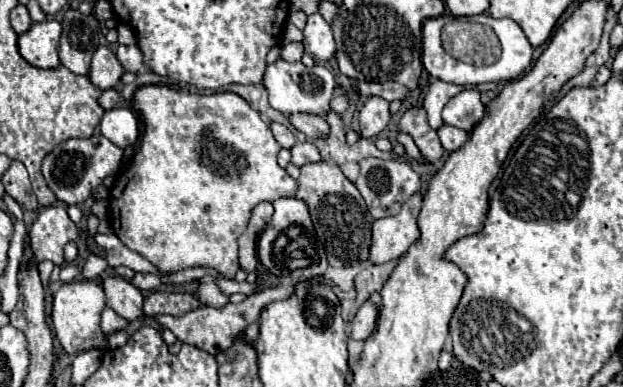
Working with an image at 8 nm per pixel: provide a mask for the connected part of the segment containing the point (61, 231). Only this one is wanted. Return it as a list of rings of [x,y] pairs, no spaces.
[[[55,204],[43,208],[29,230],[33,262],[39,264],[43,260],[51,260],[53,264],[63,264],[63,246],[77,236],[79,230],[67,216],[67,206]]]

